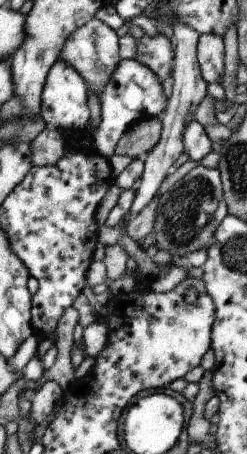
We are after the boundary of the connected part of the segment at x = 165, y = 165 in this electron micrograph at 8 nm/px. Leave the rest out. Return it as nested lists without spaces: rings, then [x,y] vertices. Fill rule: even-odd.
[[[173,21],[174,30],[174,42],[175,42],[175,64],[174,64],[174,76],[173,82],[170,87],[169,105],[167,105],[167,111],[159,118],[163,123],[162,139],[156,147],[151,149],[149,157],[145,163],[145,170],[140,180],[139,188],[137,189],[137,196],[135,202],[129,211],[129,218],[137,217],[153,199],[160,193],[165,179],[169,174],[169,169],[175,165],[175,161],[186,152],[184,143],[183,131],[185,131],[185,125],[189,121],[196,119],[199,107],[203,103],[203,99],[208,97],[207,81],[203,79],[201,75],[201,67],[199,61],[197,61],[197,47],[200,41],[200,34],[189,27],[187,23],[183,21]]]

